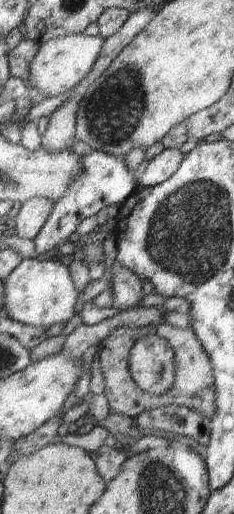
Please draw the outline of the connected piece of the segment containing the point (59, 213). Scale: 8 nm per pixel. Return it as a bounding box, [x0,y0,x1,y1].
[35,150,140,256]

